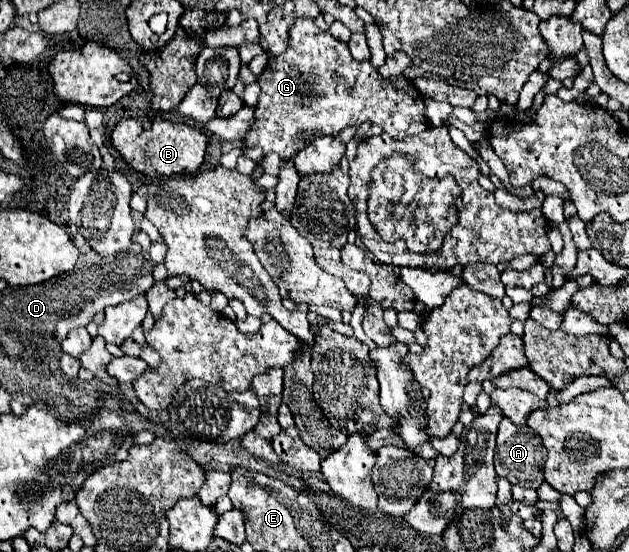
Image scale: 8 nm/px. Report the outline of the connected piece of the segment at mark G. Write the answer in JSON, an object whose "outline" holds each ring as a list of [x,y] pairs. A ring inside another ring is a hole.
{"outline":[[[296,19],[290,27],[288,49],[282,55],[268,59],[266,69],[258,75],[258,83],[262,91],[254,109],[256,121],[244,137],[244,143],[246,147],[262,147],[264,153],[278,153],[280,159],[290,159],[320,135],[338,135],[344,127],[362,125],[364,121],[388,127],[388,135],[394,139],[404,139],[428,129],[424,99],[408,79],[402,75],[396,79],[384,79],[370,61],[354,61],[348,45],[334,39],[328,31],[320,31],[312,19]]]}

